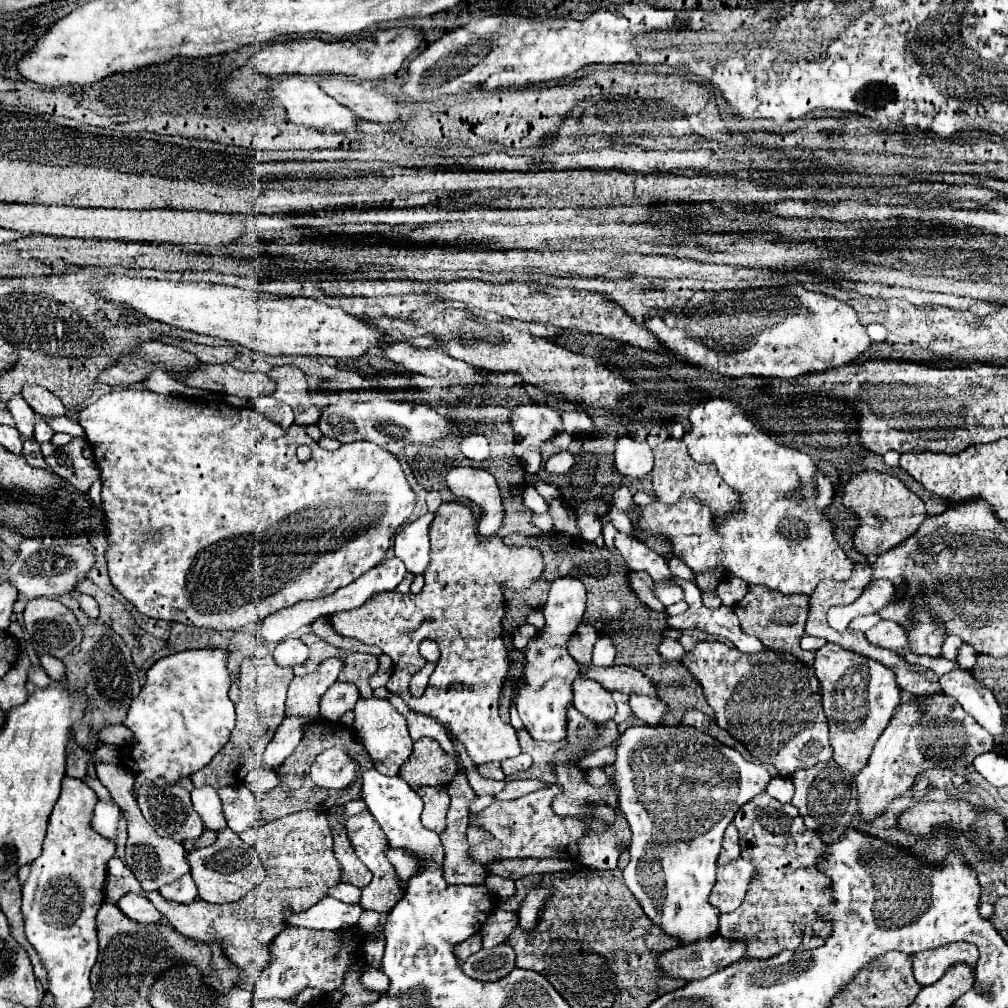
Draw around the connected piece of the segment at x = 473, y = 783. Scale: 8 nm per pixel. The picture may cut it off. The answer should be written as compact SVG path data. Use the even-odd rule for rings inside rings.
M454 743L454 749L456 749L456 753L460 755L460 759L462 759L464 767L466 767L468 783L470 783L470 787L472 787L472 791L474 791L476 795L494 795L496 791L502 791L502 789L504 789L506 781L486 779L486 777L482 777L482 775L478 773L478 769L476 769L476 767L474 767L474 763L472 763L472 759L468 759L466 749L462 747L462 743Z

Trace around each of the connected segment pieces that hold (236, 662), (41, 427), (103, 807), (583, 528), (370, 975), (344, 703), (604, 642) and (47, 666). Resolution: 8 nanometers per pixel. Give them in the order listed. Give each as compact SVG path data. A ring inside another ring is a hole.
M236 631L232 637L232 645L230 647L230 673L232 673L232 689L230 689L230 699L236 703L238 701L238 671L240 671L240 663L244 657L250 655L262 655L262 649L266 647L266 643L262 643L258 639L258 635L254 635L252 631Z
M38 421L36 427L34 427L34 435L36 435L38 443L46 443L54 437L54 429L46 421Z
M102 785L102 789L94 789L100 797L100 803L96 803L94 809L94 819L92 819L92 827L94 831L98 831L100 835L116 841L116 829L118 829L118 819L120 819L120 809L118 805L110 799L108 789Z
M575 515L575 521L585 541L594 542L602 534L601 523L595 515Z
M368 967L366 971L364 971L364 977L362 979L366 979L366 983L364 985L368 985L372 991L388 991L388 985L390 985L390 979L382 973L382 971L378 971L378 969L372 969L372 967Z
M334 683L320 701L320 715L330 721L338 721L348 709L354 709L358 699L360 693L354 683Z
M600 635L594 645L592 663L598 667L610 667L610 665L614 665L614 655L616 655L616 649L614 649L612 639L608 635Z
M40 655L40 663L44 667L44 671L48 673L48 677L58 683L58 681L64 681L66 679L66 667L60 659L52 657L52 655Z

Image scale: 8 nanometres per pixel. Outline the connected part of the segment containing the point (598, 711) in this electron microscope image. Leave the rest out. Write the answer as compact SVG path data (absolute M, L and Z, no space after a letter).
M578 677L572 683L572 691L574 691L574 707L588 719L604 725L608 719L614 717L616 705L612 693L606 691L600 683Z

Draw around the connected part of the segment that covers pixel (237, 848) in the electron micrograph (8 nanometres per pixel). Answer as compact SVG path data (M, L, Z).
M232 829L218 831L218 839L214 845L196 849L188 855L192 877L198 887L198 897L206 903L234 903L250 893L256 885L264 881L264 867L258 859L258 851L246 845Z

